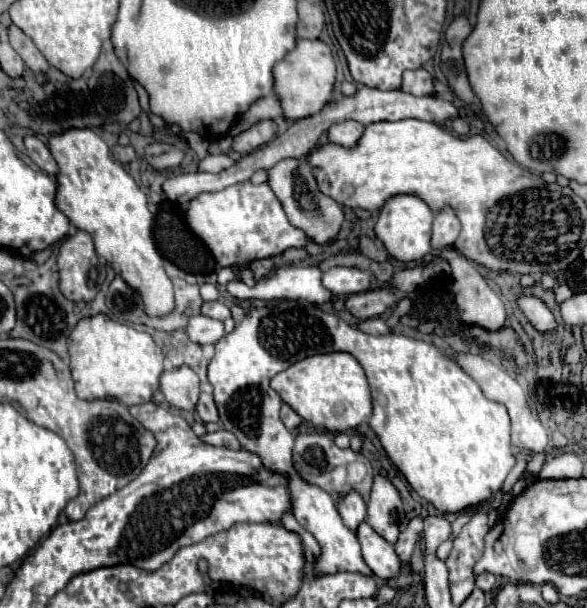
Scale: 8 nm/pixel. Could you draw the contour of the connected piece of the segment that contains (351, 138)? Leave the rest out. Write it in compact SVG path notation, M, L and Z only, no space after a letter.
M343 121L343 123L329 127L327 135L329 135L331 143L343 145L343 147L353 147L357 143L357 139L363 135L363 129L365 127L357 121Z

